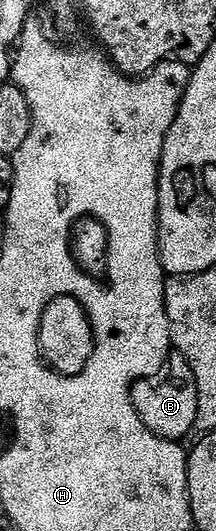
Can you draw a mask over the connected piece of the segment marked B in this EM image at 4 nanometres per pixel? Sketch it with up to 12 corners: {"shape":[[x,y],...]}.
{"shape":[[169,354],[163,376],[138,381],[132,407],[147,430],[180,442],[195,431],[198,384]]}

